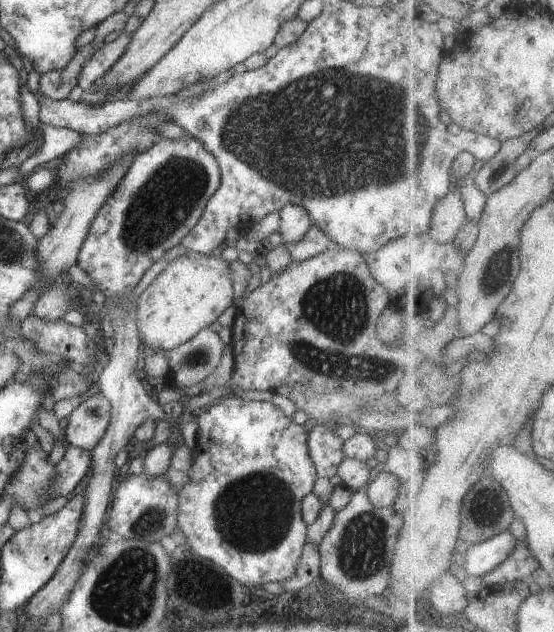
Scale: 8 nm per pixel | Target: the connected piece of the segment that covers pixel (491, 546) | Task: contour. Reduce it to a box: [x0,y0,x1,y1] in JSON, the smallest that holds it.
[458,531,518,577]

